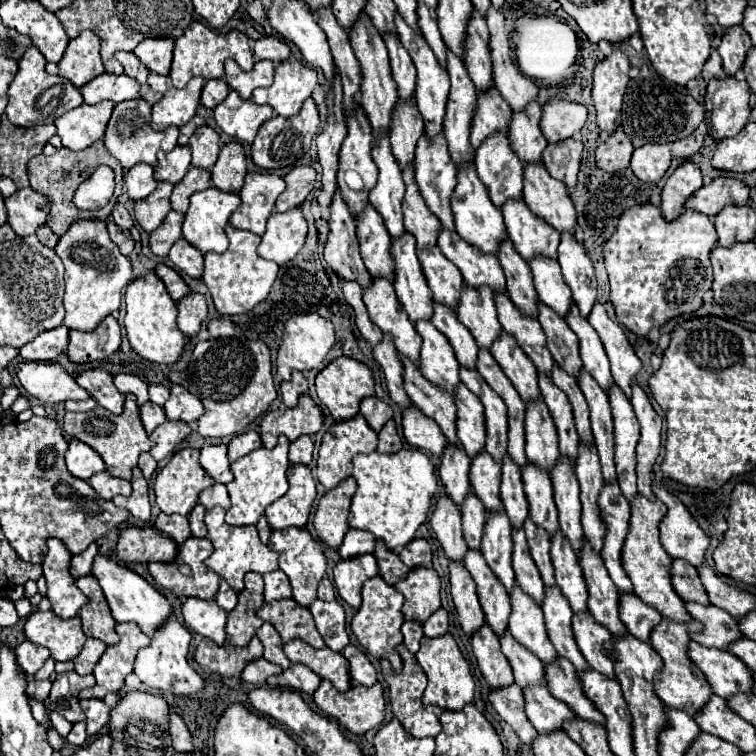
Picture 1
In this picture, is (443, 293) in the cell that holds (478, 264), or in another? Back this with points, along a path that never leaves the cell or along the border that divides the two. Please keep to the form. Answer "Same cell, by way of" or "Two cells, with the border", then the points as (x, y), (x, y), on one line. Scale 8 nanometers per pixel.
Two cells, with the border (436, 247), (440, 248), (441, 252), (460, 270), (461, 276), (463, 277), (465, 284)

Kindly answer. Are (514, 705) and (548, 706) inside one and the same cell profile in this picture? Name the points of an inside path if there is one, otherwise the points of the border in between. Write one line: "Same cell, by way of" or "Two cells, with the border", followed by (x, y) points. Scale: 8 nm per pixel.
Two cells, with the border (522, 688), (526, 717), (528, 717), (533, 728), (539, 734)

